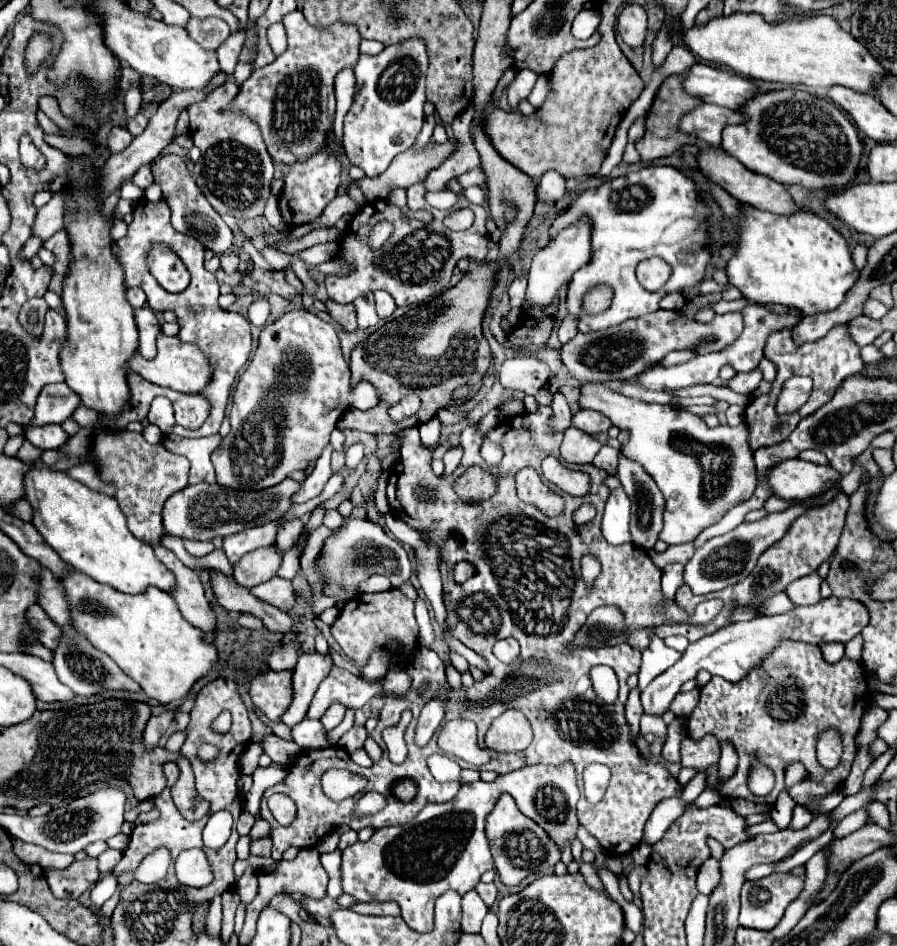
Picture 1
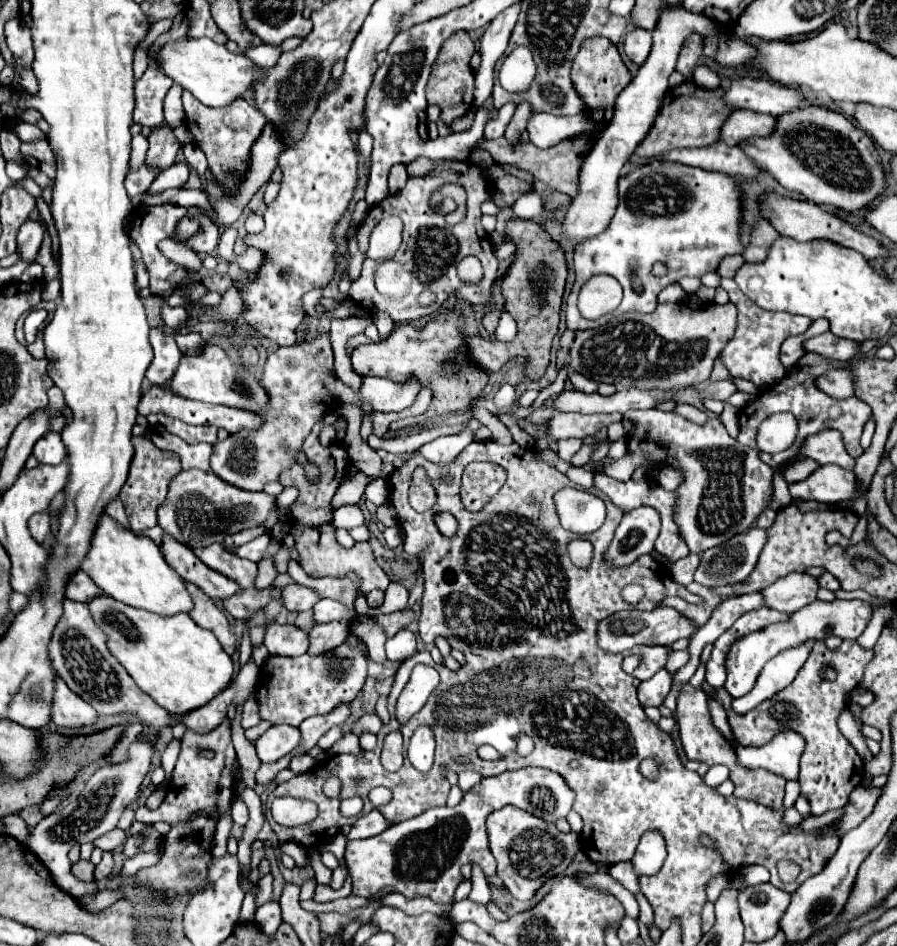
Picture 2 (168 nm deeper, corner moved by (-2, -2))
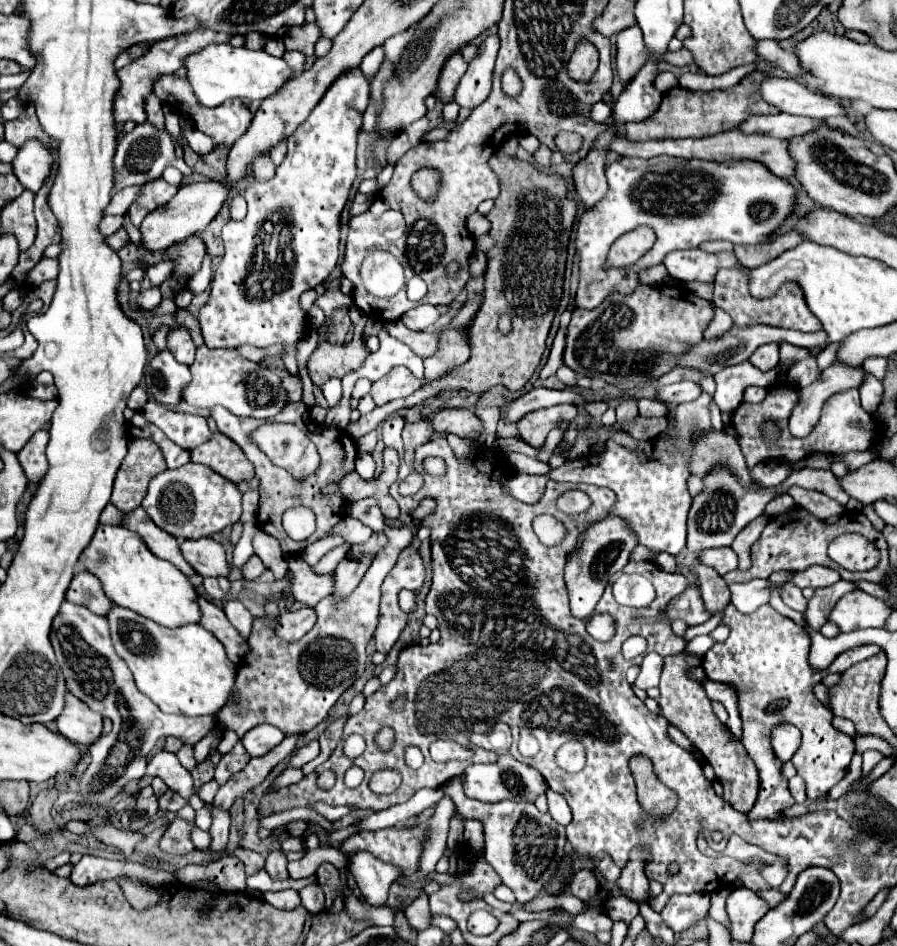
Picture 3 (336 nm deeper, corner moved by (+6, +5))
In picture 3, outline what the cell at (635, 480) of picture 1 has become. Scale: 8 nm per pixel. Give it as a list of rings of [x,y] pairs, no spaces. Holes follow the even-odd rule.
[[[609,516],[601,520],[599,524],[591,526],[581,538],[579,538],[579,548],[573,558],[567,562],[565,568],[565,584],[571,596],[571,612],[575,618],[589,618],[595,610],[595,604],[599,602],[605,586],[613,578],[615,572],[619,572],[631,558],[631,552],[637,546],[637,536],[629,530],[629,524],[621,516]]]

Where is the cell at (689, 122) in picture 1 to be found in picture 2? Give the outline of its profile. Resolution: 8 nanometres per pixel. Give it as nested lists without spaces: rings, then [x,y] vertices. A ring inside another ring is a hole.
[[[733,111],[721,129],[721,141],[727,145],[739,145],[753,137],[767,137],[775,131],[777,119],[773,115],[763,115],[757,111]]]

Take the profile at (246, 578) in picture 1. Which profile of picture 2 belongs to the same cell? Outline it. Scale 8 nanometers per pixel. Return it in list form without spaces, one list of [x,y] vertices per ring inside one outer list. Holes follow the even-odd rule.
[[[213,543],[211,547],[201,547],[199,551],[193,551],[193,553],[213,571],[225,575],[227,579],[235,579],[239,587],[243,589],[253,587],[255,575],[257,575],[257,563],[229,553],[221,543]]]

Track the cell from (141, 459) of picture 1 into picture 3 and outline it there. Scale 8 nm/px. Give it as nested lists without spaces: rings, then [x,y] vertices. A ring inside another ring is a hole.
[[[143,438],[129,440],[129,452],[115,476],[111,504],[123,512],[133,512],[141,506],[149,480],[163,470],[167,470],[167,464],[155,442]]]

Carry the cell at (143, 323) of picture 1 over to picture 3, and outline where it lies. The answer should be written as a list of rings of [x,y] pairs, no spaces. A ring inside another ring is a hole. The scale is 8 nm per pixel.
[[[161,350],[145,368],[145,386],[151,398],[167,408],[175,408],[181,400],[181,388],[191,380],[185,364],[179,364],[169,350]]]

